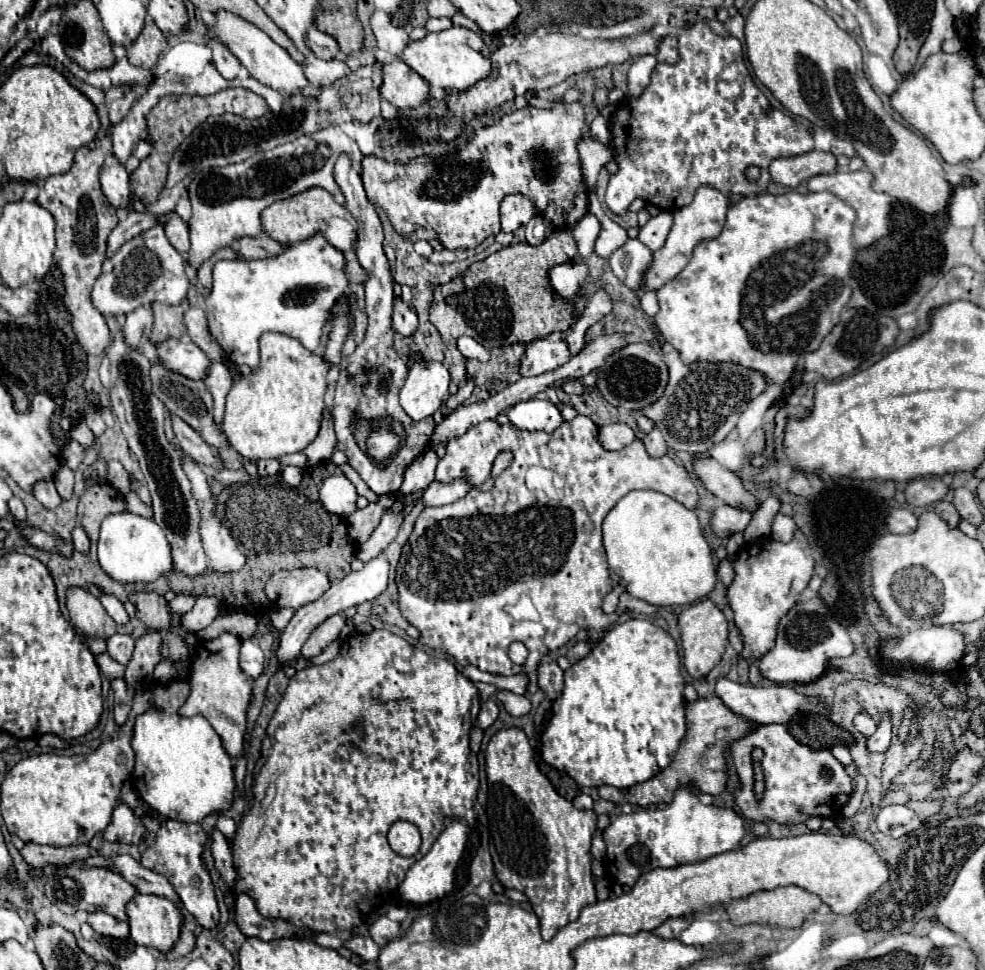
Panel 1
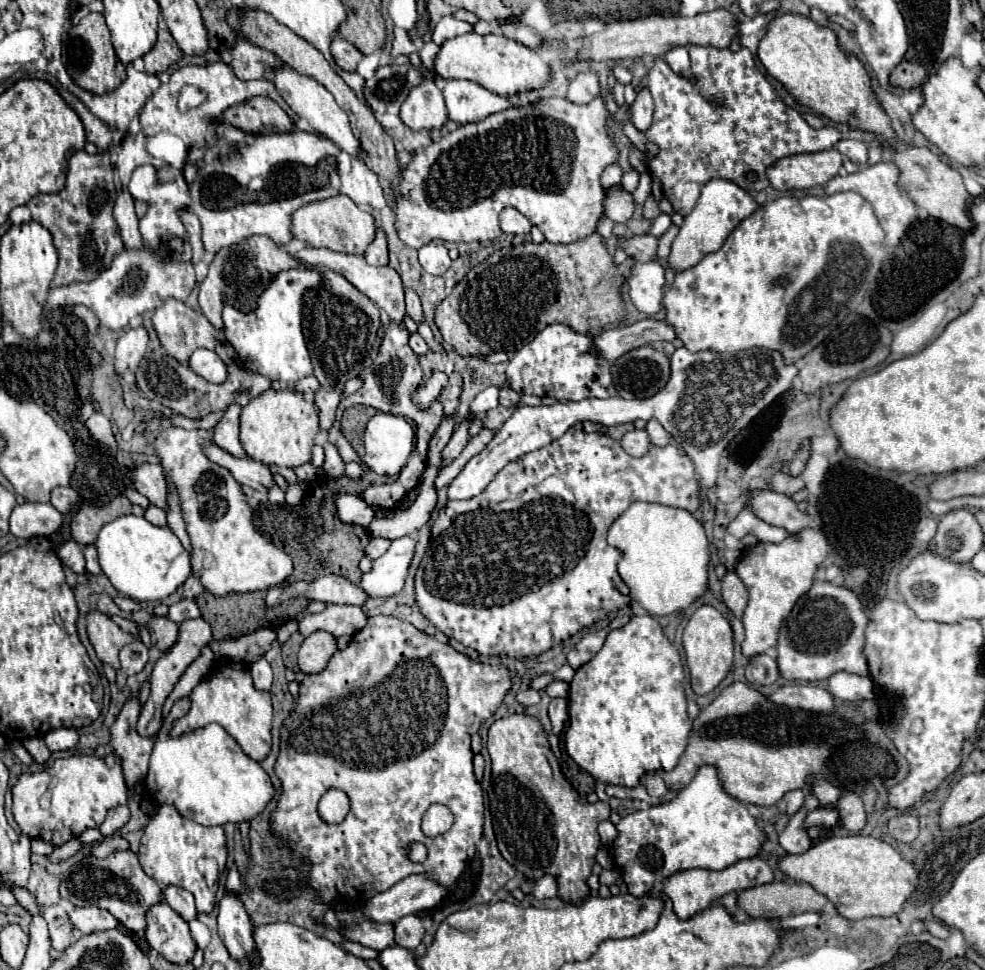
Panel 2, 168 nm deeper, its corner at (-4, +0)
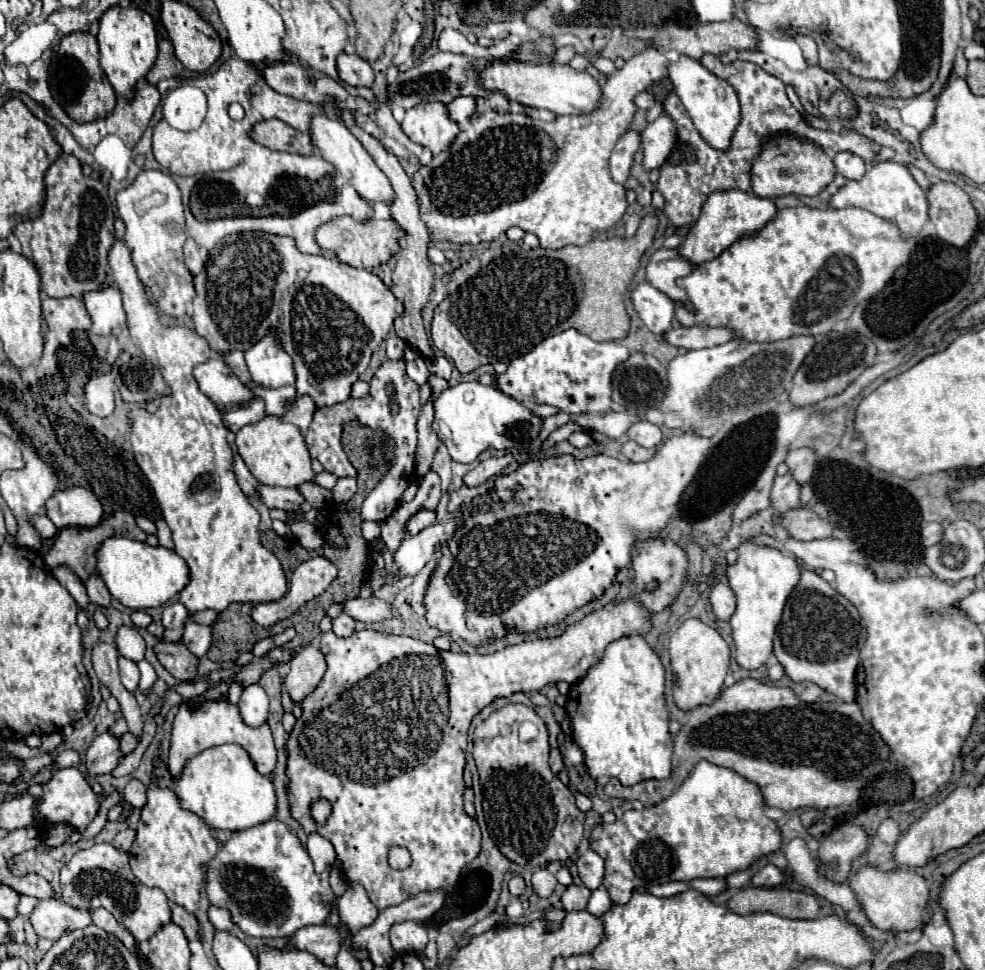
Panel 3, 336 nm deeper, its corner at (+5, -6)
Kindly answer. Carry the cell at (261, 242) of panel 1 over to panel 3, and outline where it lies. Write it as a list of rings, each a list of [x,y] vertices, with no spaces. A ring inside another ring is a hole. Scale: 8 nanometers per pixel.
[[[390,331],[388,339],[386,339],[386,355],[388,355],[390,359],[402,357],[402,355],[404,355],[404,345],[406,345],[406,343],[402,343],[402,339],[398,339],[398,335],[396,335],[394,331]]]

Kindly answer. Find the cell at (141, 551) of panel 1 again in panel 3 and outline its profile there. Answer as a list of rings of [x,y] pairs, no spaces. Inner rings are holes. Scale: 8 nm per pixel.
[[[112,535],[100,543],[96,551],[96,569],[110,595],[130,609],[162,607],[174,599],[188,583],[188,565],[176,551],[162,545],[152,547],[122,535]]]

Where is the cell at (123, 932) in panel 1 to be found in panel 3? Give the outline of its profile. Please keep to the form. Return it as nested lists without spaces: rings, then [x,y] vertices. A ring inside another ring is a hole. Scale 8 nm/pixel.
[[[54,899],[40,901],[36,905],[36,909],[32,911],[30,921],[34,925],[34,931],[40,937],[54,939],[54,941],[60,939],[62,933],[66,933],[66,931],[74,931],[74,929],[92,925],[90,911],[74,909],[62,901],[54,901]]]

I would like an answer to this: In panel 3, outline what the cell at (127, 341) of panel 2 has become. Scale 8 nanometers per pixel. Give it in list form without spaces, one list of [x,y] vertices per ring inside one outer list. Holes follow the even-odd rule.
[[[120,359],[112,363],[112,371],[100,379],[90,379],[84,387],[86,393],[86,407],[90,413],[98,417],[106,417],[114,411],[114,391],[116,391],[116,377],[120,369]]]

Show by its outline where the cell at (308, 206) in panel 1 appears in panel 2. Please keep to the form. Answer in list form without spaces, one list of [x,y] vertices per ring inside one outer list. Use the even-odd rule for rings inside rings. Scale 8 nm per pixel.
[[[339,195],[325,201],[309,203],[295,211],[293,215],[293,233],[301,241],[309,241],[313,247],[325,247],[339,253],[351,253],[351,255],[365,255],[367,247],[373,243],[377,233],[377,219],[361,211],[349,197]],[[343,233],[343,235],[341,235]]]

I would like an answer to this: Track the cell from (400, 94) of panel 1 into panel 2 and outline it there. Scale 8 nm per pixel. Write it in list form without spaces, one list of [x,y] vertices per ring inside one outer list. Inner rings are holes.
[[[433,79],[423,81],[419,89],[409,93],[407,101],[401,105],[401,121],[413,131],[441,129],[449,121],[443,93]]]

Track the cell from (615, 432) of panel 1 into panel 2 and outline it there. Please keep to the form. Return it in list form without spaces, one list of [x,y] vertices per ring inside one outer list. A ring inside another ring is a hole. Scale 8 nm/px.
[[[633,429],[633,431],[625,433],[625,437],[621,439],[621,447],[633,457],[643,457],[649,451],[651,443],[649,443],[649,437],[645,431]]]

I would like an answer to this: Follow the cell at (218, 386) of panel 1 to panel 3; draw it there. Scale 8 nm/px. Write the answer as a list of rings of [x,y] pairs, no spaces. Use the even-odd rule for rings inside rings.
[[[234,449],[234,475],[238,479],[238,485],[242,487],[242,491],[248,495],[248,497],[254,497],[256,495],[256,485],[258,481],[252,477],[252,473],[248,471],[248,467],[244,465],[242,457],[236,453]]]

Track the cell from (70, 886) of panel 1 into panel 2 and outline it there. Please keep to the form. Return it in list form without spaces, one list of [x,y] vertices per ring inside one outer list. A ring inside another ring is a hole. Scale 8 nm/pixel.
[[[117,851],[103,859],[99,857],[85,857],[79,863],[75,863],[61,881],[61,897],[71,901],[77,907],[99,907],[109,911],[117,921],[123,921],[123,925],[133,931],[141,933],[147,929],[145,913],[149,907],[163,901],[163,889],[161,885],[147,877],[137,861],[137,855],[133,851]]]

